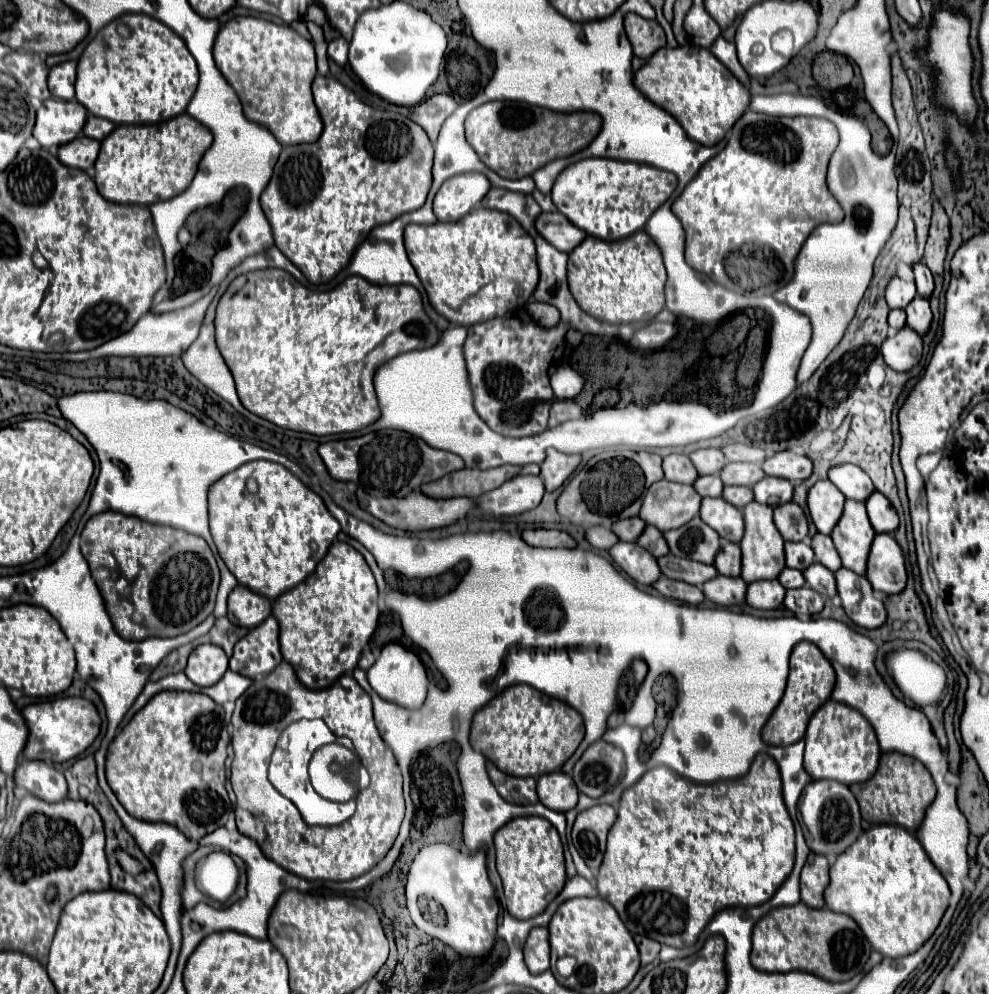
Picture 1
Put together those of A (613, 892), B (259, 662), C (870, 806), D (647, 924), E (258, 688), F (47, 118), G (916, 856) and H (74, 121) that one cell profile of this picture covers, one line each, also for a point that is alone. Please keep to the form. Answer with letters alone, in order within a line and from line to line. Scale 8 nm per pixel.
A D
B
C
E
F H
G

